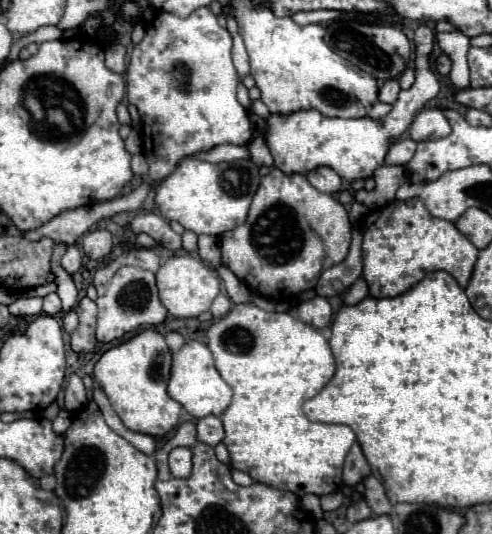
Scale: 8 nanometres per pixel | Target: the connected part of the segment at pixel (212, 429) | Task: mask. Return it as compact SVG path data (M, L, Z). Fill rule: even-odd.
M214 415L202 417L198 421L198 439L208 445L220 443L224 439L224 427L222 427L220 417L214 417Z

